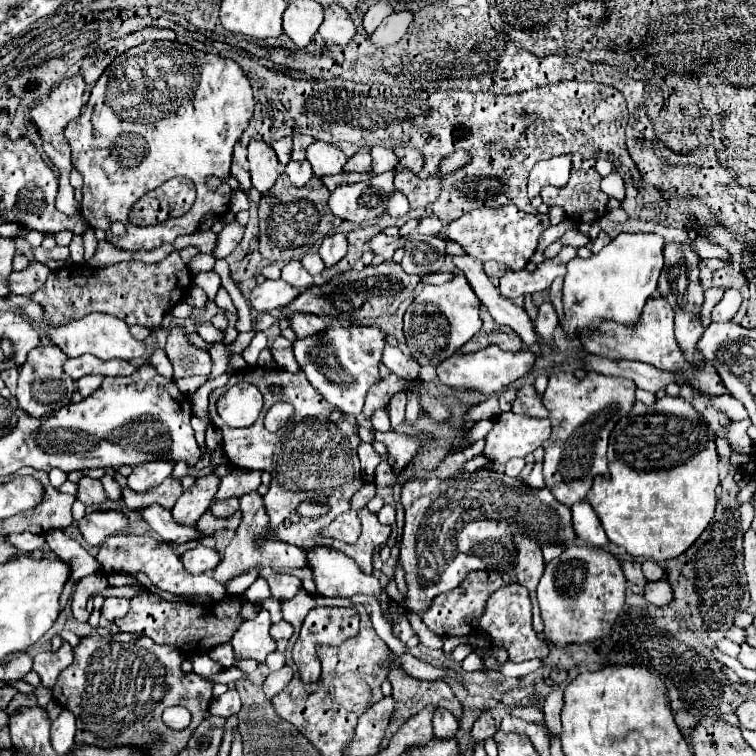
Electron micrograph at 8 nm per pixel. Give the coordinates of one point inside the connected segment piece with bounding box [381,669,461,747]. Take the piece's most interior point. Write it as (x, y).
(411, 695)

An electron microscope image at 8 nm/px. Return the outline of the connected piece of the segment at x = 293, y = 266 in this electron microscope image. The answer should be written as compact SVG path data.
M295 259L285 263L285 267L281 271L281 279L299 287L301 291L313 287L313 275L307 273L307 269L301 265L301 261L295 261Z

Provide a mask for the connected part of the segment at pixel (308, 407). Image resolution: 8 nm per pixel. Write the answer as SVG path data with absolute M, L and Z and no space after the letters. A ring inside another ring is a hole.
M263 367L237 371L237 373L231 375L229 383L223 389L213 389L209 393L209 417L211 417L211 423L217 429L221 429L221 433L223 433L223 451L225 451L231 465L239 467L239 457L241 457L241 467L243 469L269 471L271 477L273 477L271 485L269 485L269 491L265 495L265 507L267 507L267 515L269 515L271 533L261 535L261 539L273 537L273 539L279 539L279 541L289 541L289 543L293 543L301 549L333 543L347 557L351 557L363 573L371 575L371 571L373 571L373 565L371 565L373 551L381 543L385 543L389 539L389 533L391 533L391 527L381 525L377 515L369 513L367 509L359 509L357 515L361 519L363 531L361 531L359 541L355 545L345 545L341 541L333 541L333 539L317 535L317 531L327 527L337 515L351 509L353 493L357 489L361 489L363 483L365 483L361 479L363 475L361 475L359 457L357 457L357 447L359 447L361 439L357 435L355 417L349 417L349 415L341 413L339 409L333 409L333 405L329 405L311 387L311 383L307 381L303 371L289 373L289 371L283 371L283 369L263 369ZM237 377L245 377L245 381L257 385L261 389L263 397L265 397L265 405L273 405L275 399L293 403L295 405L295 417L277 433L269 433L263 427L263 413L247 429L227 427L225 421L221 421L221 417L217 413L215 403L221 395L221 391L227 391L227 387L231 387L231 383L237 383ZM275 385L279 385L283 389L281 395L271 393L271 387L275 387ZM303 499L321 499L321 503L327 503L331 507L331 511L325 517L319 517L319 519L299 517L295 509Z

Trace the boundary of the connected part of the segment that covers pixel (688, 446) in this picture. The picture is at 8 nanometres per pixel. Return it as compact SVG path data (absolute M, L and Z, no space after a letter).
M671 395L657 399L651 407L635 401L633 409L625 417L621 417L611 431L607 459L609 477L597 475L593 479L593 489L589 491L587 501L599 515L609 541L625 547L633 557L651 559L657 563L675 559L685 553L685 549L689 549L689 545L697 541L697 537L713 519L717 505L715 489L719 485L715 433L693 409L693 405L685 397Z

